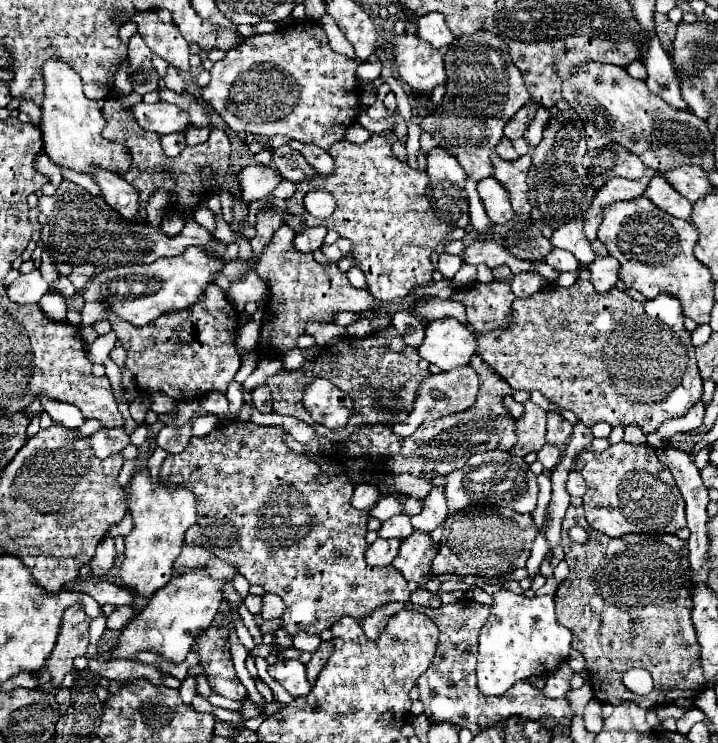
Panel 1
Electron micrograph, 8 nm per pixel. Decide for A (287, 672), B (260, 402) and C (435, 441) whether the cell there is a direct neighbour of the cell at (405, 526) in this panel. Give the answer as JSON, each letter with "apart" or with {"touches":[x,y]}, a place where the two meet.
{"A":"apart","B":"apart","C":"apart"}

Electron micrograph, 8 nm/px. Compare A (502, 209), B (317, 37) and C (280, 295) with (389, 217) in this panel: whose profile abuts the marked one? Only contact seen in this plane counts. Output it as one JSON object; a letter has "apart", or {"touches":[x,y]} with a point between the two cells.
{"A":"apart","B":{"touches":[335,143]},"C":{"touches":[372,294]}}

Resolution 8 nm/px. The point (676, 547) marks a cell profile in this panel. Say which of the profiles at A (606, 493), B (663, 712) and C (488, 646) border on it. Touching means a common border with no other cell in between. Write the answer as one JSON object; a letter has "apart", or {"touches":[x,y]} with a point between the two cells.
{"A":{"touches":[621,535]},"B":{"touches":[664,704]},"C":{"touches":[561,623]}}

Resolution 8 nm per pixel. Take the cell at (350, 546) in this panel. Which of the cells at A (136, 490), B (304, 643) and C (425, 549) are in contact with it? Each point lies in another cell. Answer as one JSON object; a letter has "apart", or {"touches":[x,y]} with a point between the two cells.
{"A":{"touches":[194,495]},"B":{"touches":[306,631]},"C":{"touches":[400,572]}}

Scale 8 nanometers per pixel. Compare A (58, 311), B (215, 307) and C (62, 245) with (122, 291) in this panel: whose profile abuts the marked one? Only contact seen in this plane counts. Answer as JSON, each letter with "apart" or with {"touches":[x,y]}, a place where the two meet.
{"A":"apart","B":{"touches":[151,321]},"C":{"touches":[167,257]}}

